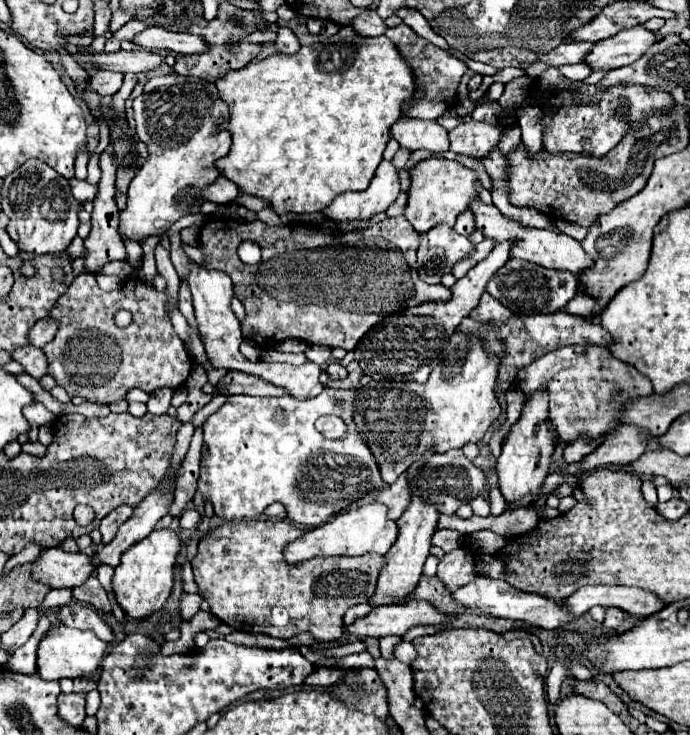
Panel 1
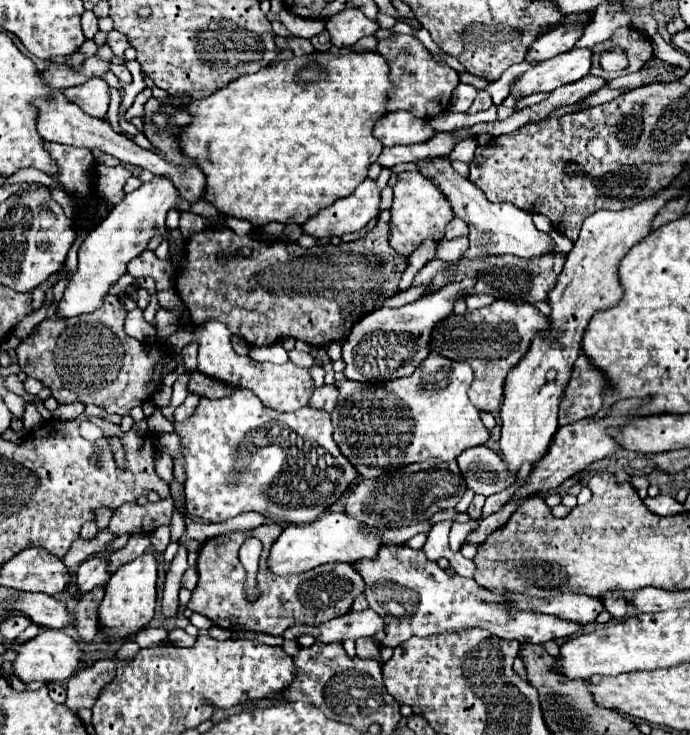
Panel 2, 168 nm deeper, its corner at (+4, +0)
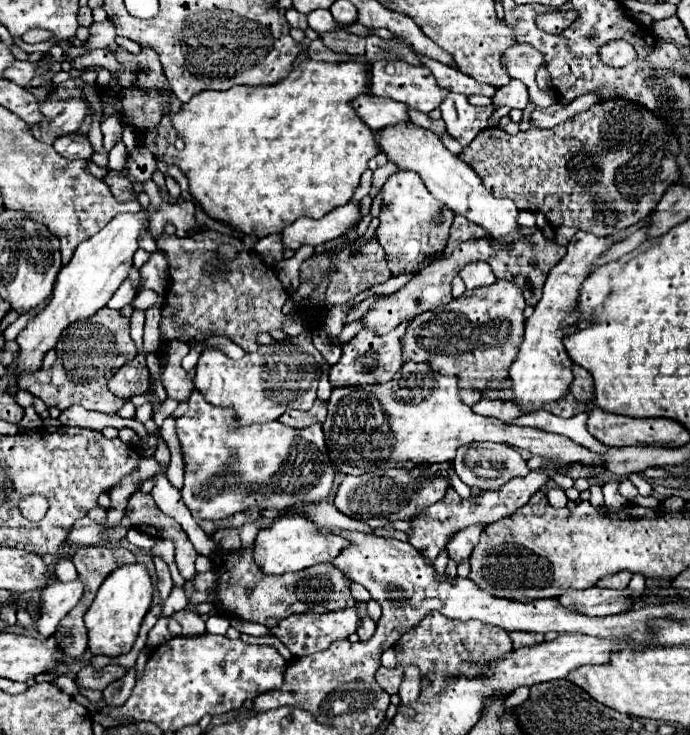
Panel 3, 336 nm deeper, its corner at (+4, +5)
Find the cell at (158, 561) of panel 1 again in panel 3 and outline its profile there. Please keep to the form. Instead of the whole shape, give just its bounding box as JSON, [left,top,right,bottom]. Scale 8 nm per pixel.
[84,561,154,657]

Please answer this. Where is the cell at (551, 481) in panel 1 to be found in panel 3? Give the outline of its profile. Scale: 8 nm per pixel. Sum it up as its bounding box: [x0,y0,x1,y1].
[448,525,484,563]

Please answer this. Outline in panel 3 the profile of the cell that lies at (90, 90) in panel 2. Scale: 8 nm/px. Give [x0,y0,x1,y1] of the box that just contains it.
[32,97,88,143]

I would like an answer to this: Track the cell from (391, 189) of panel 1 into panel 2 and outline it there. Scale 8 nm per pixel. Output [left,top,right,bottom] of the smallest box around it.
[302,180,380,238]

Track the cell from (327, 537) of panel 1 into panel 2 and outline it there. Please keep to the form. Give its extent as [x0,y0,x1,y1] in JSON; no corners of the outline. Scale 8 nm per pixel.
[268,512,382,576]

